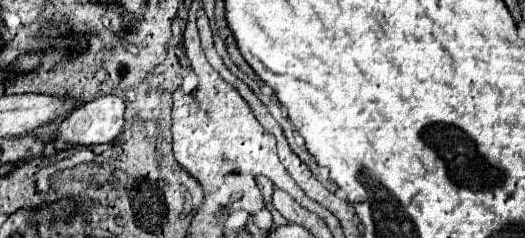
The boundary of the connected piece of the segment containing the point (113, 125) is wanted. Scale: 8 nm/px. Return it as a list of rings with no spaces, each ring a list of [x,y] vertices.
[[[102,95],[92,99],[88,105],[82,105],[66,119],[66,129],[56,135],[56,149],[64,149],[66,145],[100,145],[112,143],[124,129],[124,101],[114,95]]]

